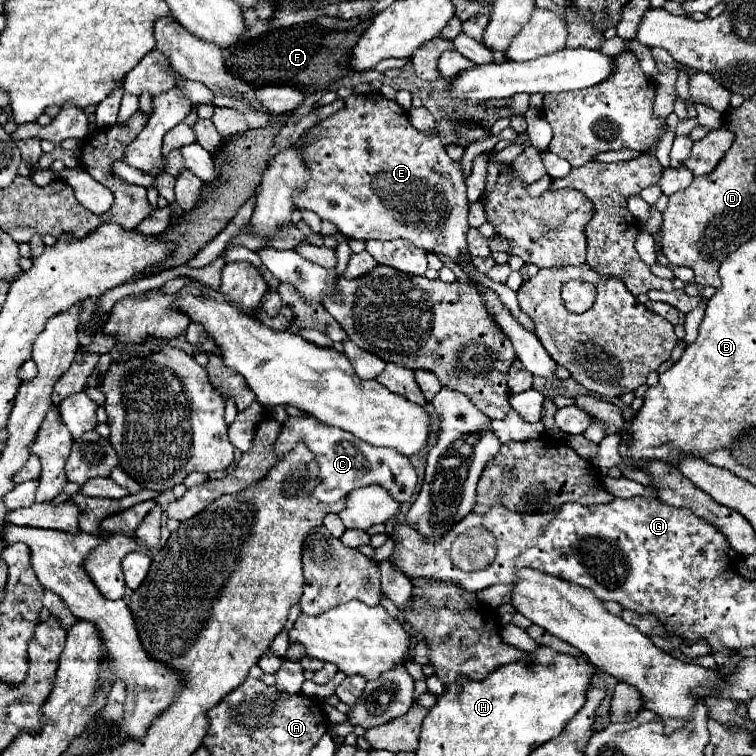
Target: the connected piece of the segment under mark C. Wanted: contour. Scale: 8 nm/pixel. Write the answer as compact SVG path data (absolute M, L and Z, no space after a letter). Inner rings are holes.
M311 415L289 417L283 423L281 435L275 443L277 457L283 459L283 455L287 451L291 451L295 447L295 443L299 443L299 441L303 441L317 457L317 463L319 463L319 469L321 469L319 471L321 483L317 485L313 497L319 499L321 503L331 505L339 499L345 499L345 495L349 491L353 491L357 487L367 487L367 485L379 485L385 491L389 491L389 495L397 503L405 503L405 501L411 499L411 495L417 487L415 469L405 455L401 455L399 451L393 451L393 449L373 447L373 445L357 439L353 433L329 427L329 425L321 423L319 419L313 419Z

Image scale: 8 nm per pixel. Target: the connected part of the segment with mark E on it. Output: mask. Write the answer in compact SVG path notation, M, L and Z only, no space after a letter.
M365 93L365 95L351 95L345 99L345 107L339 109L337 113L329 115L327 119L323 119L321 123L317 123L313 129L309 129L303 139L301 139L301 155L303 155L303 163L305 167L309 169L309 181L303 185L301 191L297 191L293 195L293 205L295 209L303 211L313 211L317 213L321 219L327 219L331 221L339 233L343 233L345 237L349 239L363 239L363 241L369 241L369 239L409 239L413 241L415 247L423 247L425 251L433 251L433 253L443 253L451 259L457 261L459 255L469 255L467 251L467 231L469 231L469 223L467 223L467 211L469 211L469 201L467 201L467 195L465 195L465 181L463 181L463 173L461 173L461 167L459 163L455 163L443 143L439 141L437 135L421 135L421 131L417 131L409 119L407 119L407 113L403 111L401 105L397 105L395 101L389 101L387 97L383 97L381 93Z

